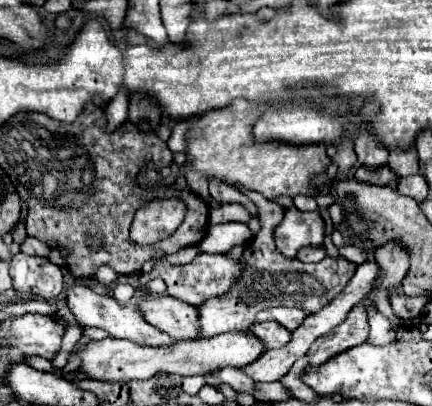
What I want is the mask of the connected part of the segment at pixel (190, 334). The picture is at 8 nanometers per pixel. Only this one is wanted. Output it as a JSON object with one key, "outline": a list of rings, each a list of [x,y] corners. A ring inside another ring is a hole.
{"outline":[[[168,294],[146,296],[138,302],[146,320],[158,330],[170,334],[174,340],[196,340],[200,338],[200,324],[196,306],[184,304]]]}

